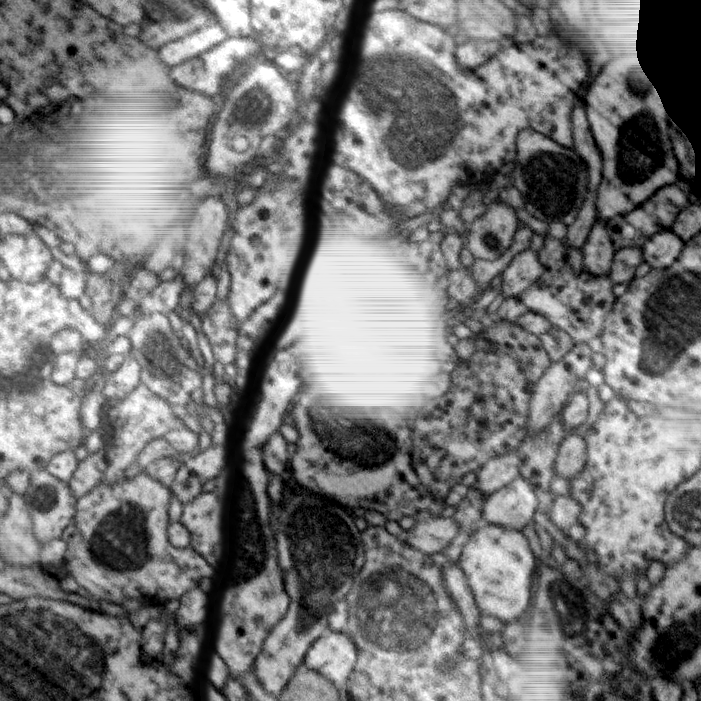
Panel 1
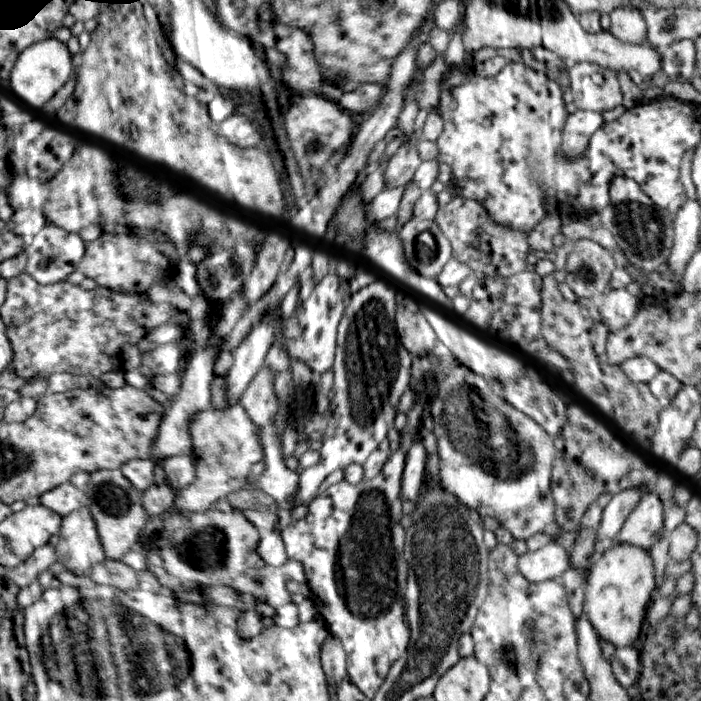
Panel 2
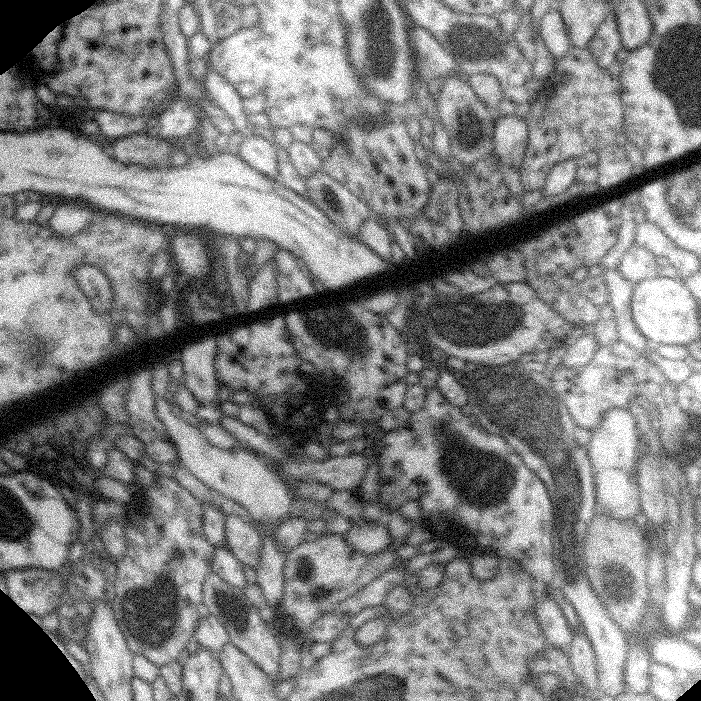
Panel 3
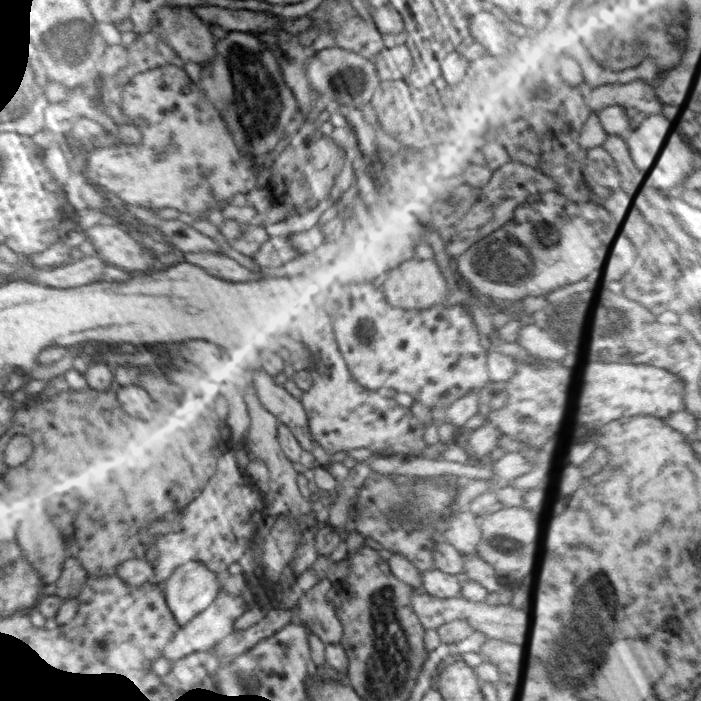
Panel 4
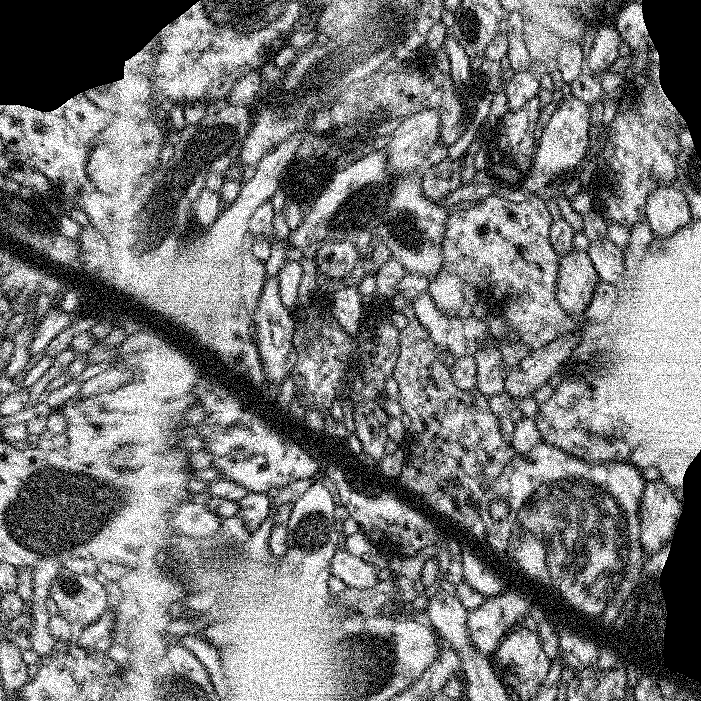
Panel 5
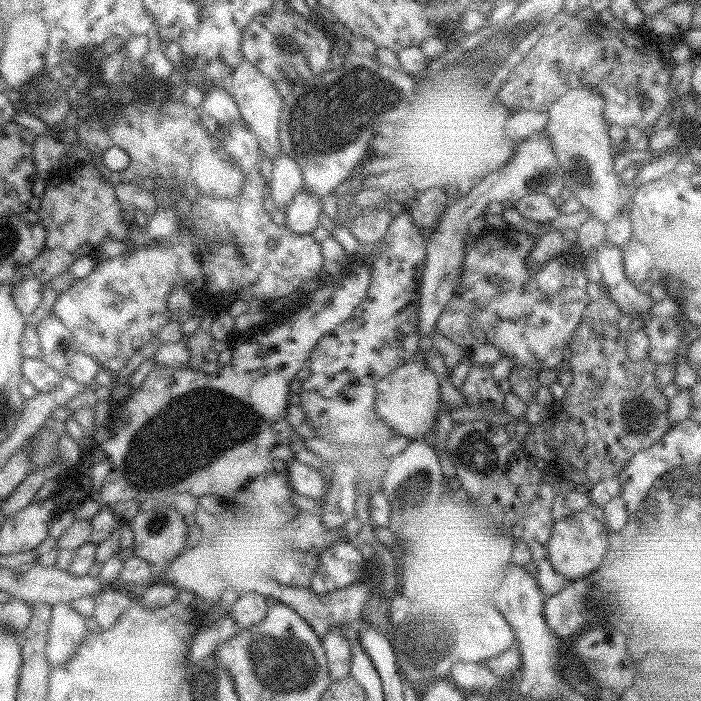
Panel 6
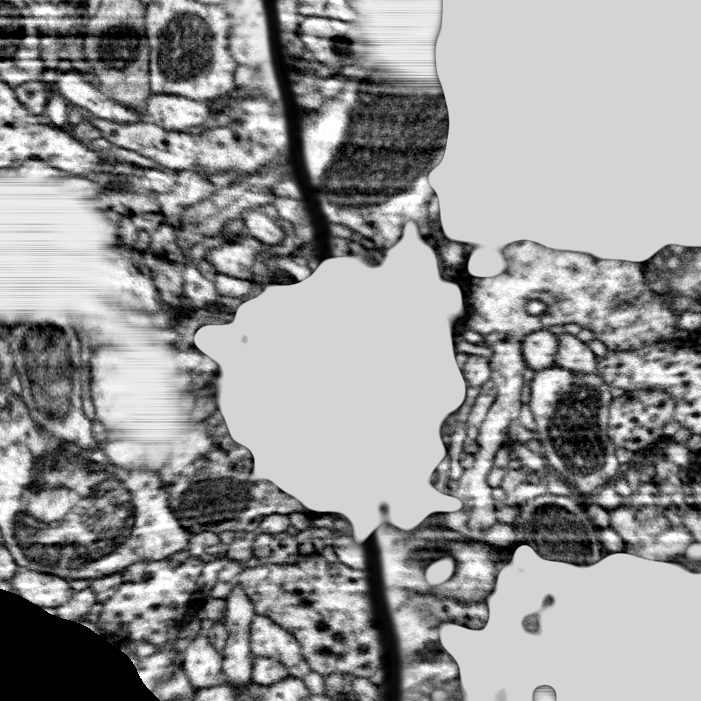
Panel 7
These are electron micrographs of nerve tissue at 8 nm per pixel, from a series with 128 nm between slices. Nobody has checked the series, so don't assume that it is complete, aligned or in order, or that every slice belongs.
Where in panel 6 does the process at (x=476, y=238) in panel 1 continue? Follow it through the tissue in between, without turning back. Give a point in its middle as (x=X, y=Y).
(x=581, y=135)

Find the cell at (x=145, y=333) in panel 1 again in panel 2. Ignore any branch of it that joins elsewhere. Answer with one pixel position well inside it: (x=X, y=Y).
(x=258, y=399)

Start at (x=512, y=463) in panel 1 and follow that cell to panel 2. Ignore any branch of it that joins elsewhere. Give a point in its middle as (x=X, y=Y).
(x=614, y=515)

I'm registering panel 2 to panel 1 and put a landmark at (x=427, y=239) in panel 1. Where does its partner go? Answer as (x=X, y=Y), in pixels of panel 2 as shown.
(x=526, y=274)

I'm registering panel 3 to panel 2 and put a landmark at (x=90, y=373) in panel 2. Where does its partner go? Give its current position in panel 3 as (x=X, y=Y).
(x=126, y=476)

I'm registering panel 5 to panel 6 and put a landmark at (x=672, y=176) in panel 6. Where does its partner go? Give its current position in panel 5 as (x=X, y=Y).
(x=481, y=202)

